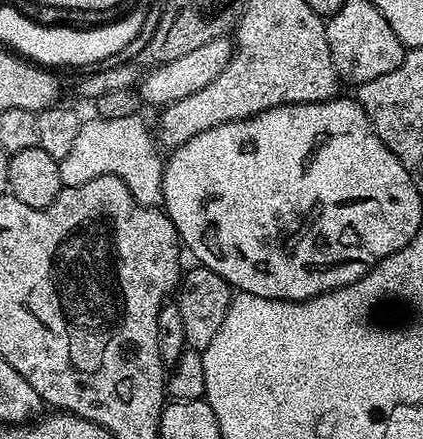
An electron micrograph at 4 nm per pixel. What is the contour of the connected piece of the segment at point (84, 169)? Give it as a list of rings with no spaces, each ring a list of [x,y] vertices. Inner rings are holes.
[[[138,114],[131,117],[111,117],[82,122],[67,156],[60,159],[59,177],[67,187],[83,185],[95,177],[114,175],[124,180],[137,203],[158,206],[162,201],[164,160],[159,157],[152,130]]]

